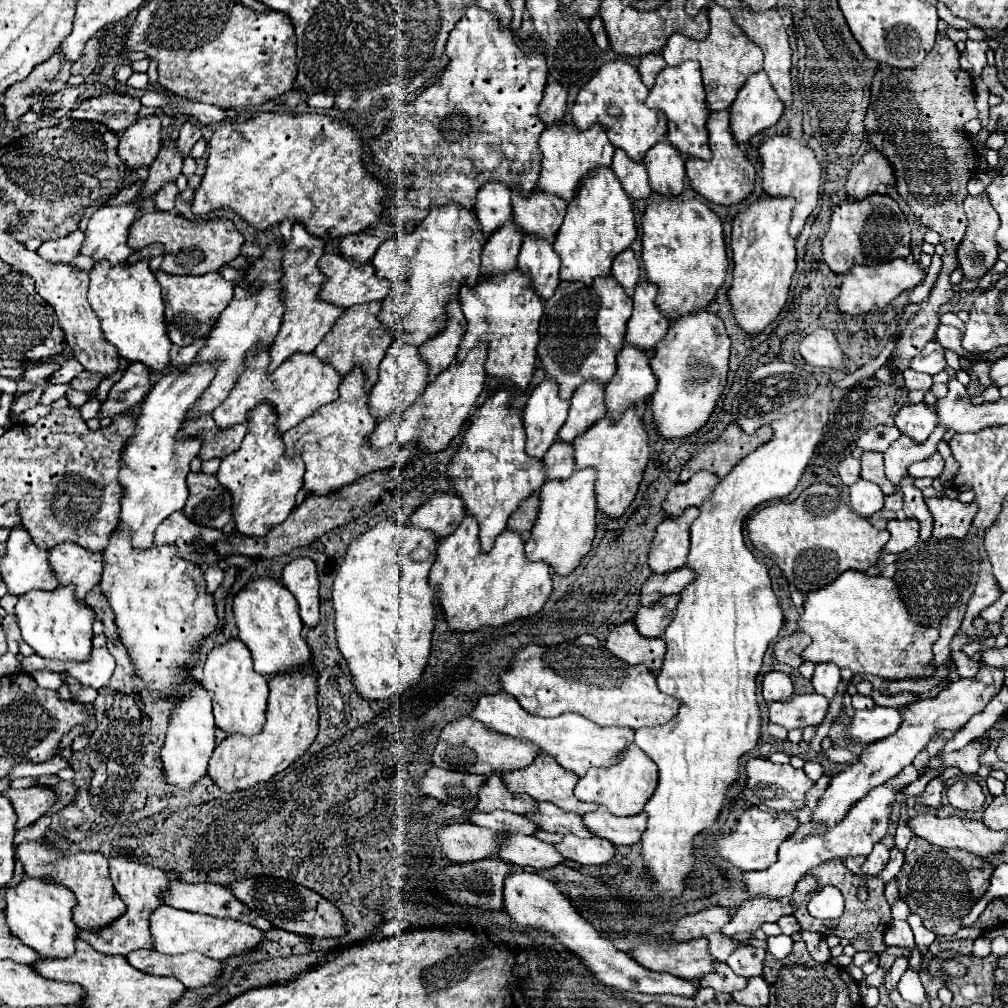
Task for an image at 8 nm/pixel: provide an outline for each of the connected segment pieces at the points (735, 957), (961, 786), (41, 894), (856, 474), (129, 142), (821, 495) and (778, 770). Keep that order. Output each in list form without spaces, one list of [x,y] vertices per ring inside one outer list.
[[[742,946],[736,948],[732,952],[732,956],[728,958],[728,966],[744,978],[752,978],[752,976],[762,976],[762,966],[764,966],[764,950],[762,948],[754,948],[754,946]]]
[[[972,778],[954,782],[948,788],[946,796],[948,796],[950,806],[954,806],[960,812],[976,812],[976,810],[980,810],[984,806],[982,786],[976,780],[972,780]]]
[[[24,878],[18,886],[6,890],[6,922],[10,932],[26,946],[34,948],[42,958],[68,958],[72,956],[74,942],[78,938],[78,926],[72,920],[72,910],[76,906],[74,892],[58,886],[52,880]]]
[[[848,456],[838,464],[838,474],[846,486],[852,486],[856,480],[860,480],[860,460]]]
[[[158,116],[138,118],[138,122],[120,136],[118,156],[128,170],[150,166],[160,150],[160,120]]]
[[[818,482],[808,486],[794,502],[774,502],[762,508],[756,516],[748,520],[748,538],[754,544],[754,548],[760,550],[766,558],[774,560],[776,566],[782,570],[782,576],[806,596],[816,588],[824,588],[824,584],[830,584],[830,580],[836,580],[836,576],[850,568],[866,572],[870,566],[878,562],[878,554],[890,540],[890,534],[888,530],[874,528],[868,522],[868,518],[862,518],[854,510],[850,510],[840,500],[834,486]]]
[[[754,758],[746,764],[748,782],[744,788],[744,800],[752,806],[768,806],[776,812],[782,810],[800,810],[806,806],[806,792],[814,786],[814,780],[810,780],[804,770],[792,768],[792,764],[772,764],[770,760]]]

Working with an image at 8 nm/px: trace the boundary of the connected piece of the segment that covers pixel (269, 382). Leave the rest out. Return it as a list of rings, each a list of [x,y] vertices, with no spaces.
[[[268,350],[260,352],[258,356],[252,356],[244,368],[244,372],[240,374],[236,386],[232,388],[232,392],[228,394],[228,398],[212,412],[214,422],[220,428],[230,428],[234,424],[246,422],[250,412],[260,406],[260,404],[270,404],[276,410],[278,422],[276,422],[276,430],[280,434],[288,432],[290,428],[294,428],[298,422],[304,420],[304,416],[310,416],[316,408],[334,402],[338,398],[338,386],[340,386],[340,376],[338,372],[328,366],[322,364],[316,356],[312,354],[296,354],[290,360],[286,360],[282,366],[278,366],[272,374],[266,374],[266,368],[270,364],[270,356]]]

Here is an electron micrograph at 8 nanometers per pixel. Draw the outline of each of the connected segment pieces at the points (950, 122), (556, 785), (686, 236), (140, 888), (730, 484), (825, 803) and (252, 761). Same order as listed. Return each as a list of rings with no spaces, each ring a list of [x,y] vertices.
[[[940,28],[934,48],[920,66],[912,70],[880,66],[872,80],[874,90],[864,120],[868,140],[892,162],[896,172],[896,188],[910,206],[912,214],[924,226],[936,230],[942,238],[942,246],[946,248],[946,254],[942,256],[942,270],[930,290],[930,296],[918,306],[918,312],[908,320],[896,342],[896,350],[890,358],[890,368],[894,374],[902,374],[910,368],[910,360],[922,352],[926,342],[934,340],[940,324],[940,308],[954,296],[950,274],[960,266],[956,260],[956,250],[966,232],[962,200],[968,196],[966,184],[976,170],[976,150],[972,140],[962,132],[962,126],[978,116],[974,104],[974,82],[970,74],[960,68],[958,58],[960,52],[956,44],[948,38],[946,28]]]
[[[540,754],[528,768],[516,770],[516,772],[504,772],[502,780],[506,782],[506,786],[512,794],[528,794],[528,796],[536,798],[538,802],[546,800],[546,802],[552,802],[552,804],[560,806],[562,810],[572,810],[572,812],[578,812],[578,814],[586,814],[586,812],[592,812],[592,810],[598,808],[596,804],[586,804],[582,800],[576,800],[572,790],[578,782],[578,776],[572,770],[566,770],[560,764],[556,764],[556,760],[552,760],[552,756]]]
[[[668,200],[646,208],[642,230],[642,262],[648,282],[658,286],[656,306],[672,322],[684,314],[704,310],[716,298],[728,272],[722,220],[700,200]]]
[[[124,856],[110,858],[110,876],[114,886],[118,886],[118,896],[124,900],[128,912],[100,932],[84,932],[80,930],[80,940],[86,940],[92,948],[100,954],[114,954],[114,956],[128,956],[128,952],[140,948],[152,948],[152,932],[150,932],[150,916],[152,912],[162,906],[162,894],[168,892],[168,878],[162,870],[150,868],[148,864],[138,864],[136,860],[128,860]]]
[[[820,384],[800,410],[772,422],[774,438],[736,464],[736,468],[716,486],[712,498],[700,506],[700,516],[692,524],[692,546],[686,566],[696,572],[696,580],[682,590],[676,616],[662,636],[668,652],[658,676],[660,692],[672,694],[682,702],[682,708],[678,716],[664,726],[636,730],[636,746],[656,762],[660,772],[658,788],[646,804],[648,828],[642,834],[642,860],[656,890],[652,900],[676,900],[682,896],[686,878],[694,870],[694,836],[712,828],[720,816],[728,788],[738,780],[740,758],[758,748],[762,736],[762,714],[756,702],[756,678],[768,644],[776,640],[778,630],[784,624],[784,616],[778,598],[772,592],[766,566],[756,560],[744,544],[742,524],[748,512],[756,506],[770,500],[782,500],[796,488],[808,460],[814,454],[822,428],[828,422],[828,406],[830,386]]]
[[[980,664],[976,678],[952,680],[950,688],[942,690],[936,698],[918,700],[918,702],[908,704],[906,708],[901,708],[902,726],[892,736],[888,736],[884,740],[876,740],[876,744],[864,746],[864,750],[858,756],[858,762],[848,764],[840,774],[836,774],[832,778],[828,790],[820,798],[818,806],[814,808],[814,820],[812,822],[824,824],[824,828],[836,826],[844,818],[844,814],[850,810],[850,806],[856,804],[856,800],[864,798],[866,792],[870,792],[872,788],[894,778],[902,768],[910,766],[914,756],[928,746],[930,738],[936,732],[940,732],[940,730],[950,730],[950,732],[962,730],[974,714],[984,710],[984,706],[1000,692],[1002,686],[1004,686],[1004,670]]]
[[[314,670],[292,674],[292,676],[274,676],[270,680],[270,696],[266,710],[266,726],[256,736],[240,736],[232,734],[222,744],[216,746],[208,776],[222,792],[238,792],[248,790],[260,782],[268,782],[278,772],[286,770],[294,764],[316,740],[318,734],[318,708],[316,708],[316,680]]]

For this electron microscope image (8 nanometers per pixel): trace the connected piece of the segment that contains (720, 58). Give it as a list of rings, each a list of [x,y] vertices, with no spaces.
[[[710,6],[710,34],[706,40],[690,40],[682,34],[672,34],[666,48],[662,50],[662,56],[668,66],[680,66],[686,60],[696,60],[702,66],[702,78],[706,88],[706,102],[712,112],[728,110],[730,104],[736,100],[736,94],[744,86],[744,80],[752,76],[752,72],[762,70],[762,50],[748,40],[748,36],[738,28],[728,16],[728,12],[720,6]]]

